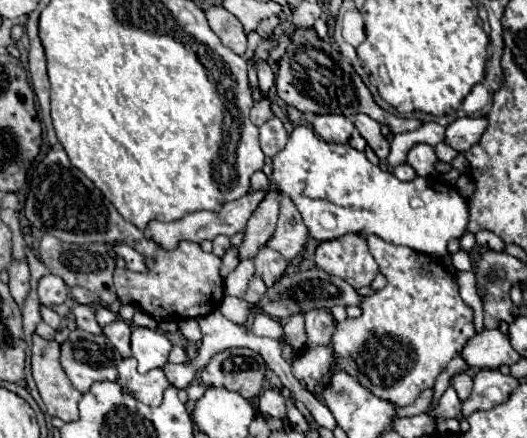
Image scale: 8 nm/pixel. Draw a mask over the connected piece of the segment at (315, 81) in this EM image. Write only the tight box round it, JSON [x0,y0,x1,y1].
[275,28,421,134]

